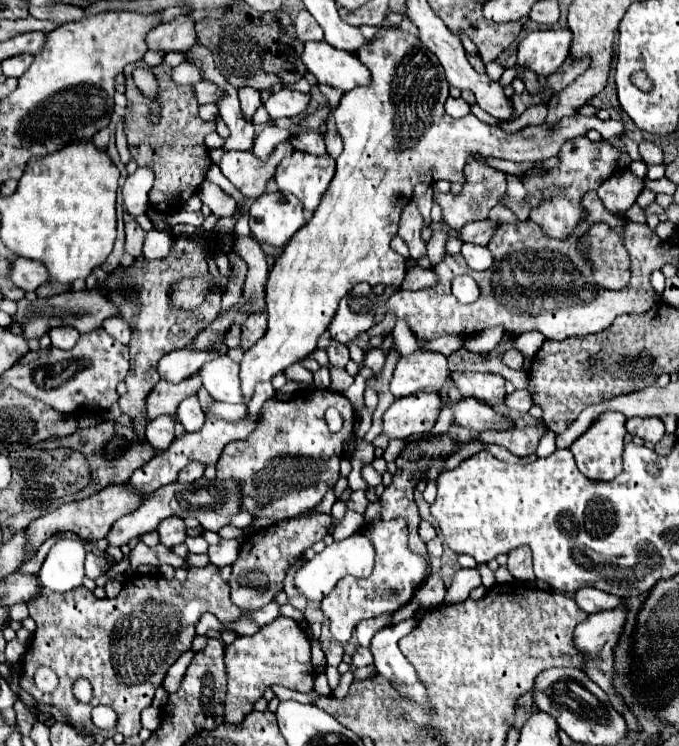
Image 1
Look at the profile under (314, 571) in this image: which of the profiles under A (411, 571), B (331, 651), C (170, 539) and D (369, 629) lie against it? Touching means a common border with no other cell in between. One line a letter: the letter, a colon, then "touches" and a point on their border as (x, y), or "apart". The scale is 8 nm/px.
A: touches (355, 576)
B: apart
C: apart
D: apart

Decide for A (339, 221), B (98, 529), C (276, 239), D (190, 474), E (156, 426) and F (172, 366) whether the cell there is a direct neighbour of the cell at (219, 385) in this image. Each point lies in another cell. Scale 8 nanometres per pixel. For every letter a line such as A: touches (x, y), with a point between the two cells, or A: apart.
A: touches (239, 381)
B: apart
C: apart
D: apart
E: apart
F: touches (211, 359)

